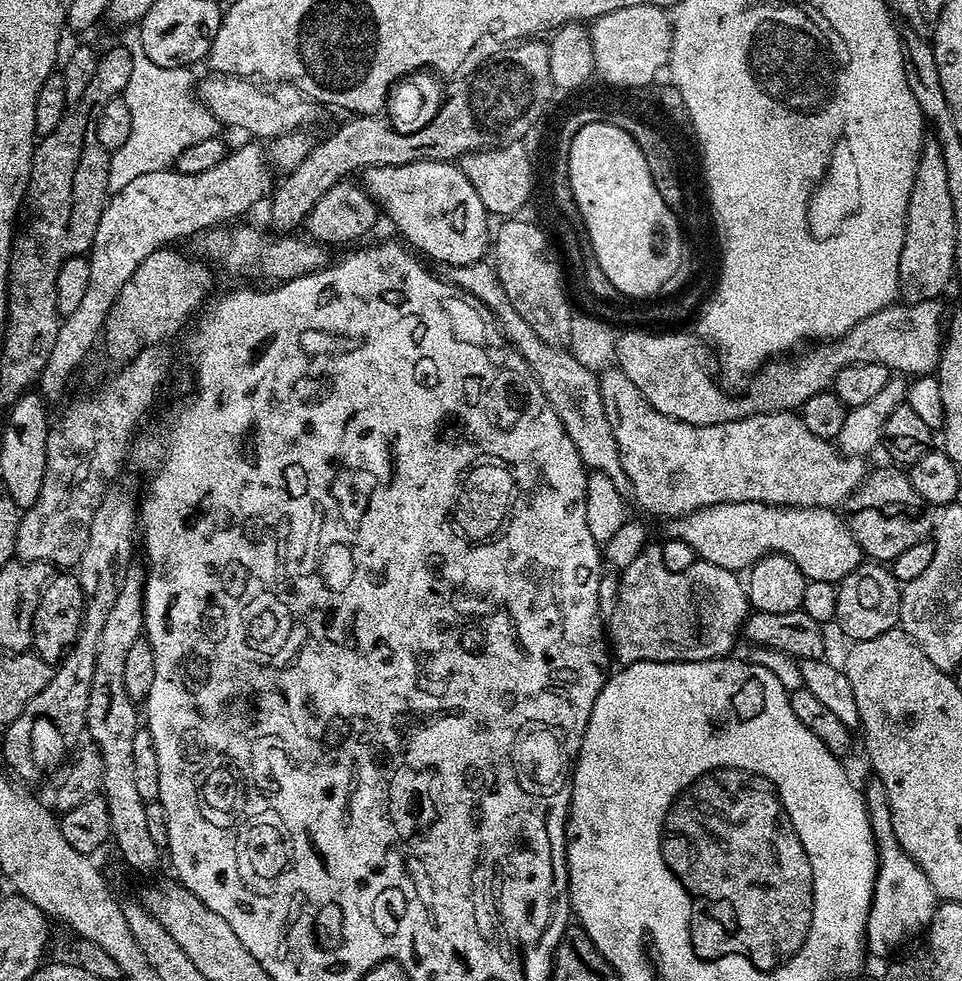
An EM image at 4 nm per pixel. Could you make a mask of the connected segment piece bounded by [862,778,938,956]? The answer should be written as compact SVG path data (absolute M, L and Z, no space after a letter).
M869 779L868 785L863 785L864 800L868 804L868 817L872 833L876 839L876 855L878 867L876 870L876 885L872 895L872 905L868 915L868 935L866 948L869 953L884 956L895 950L899 944L907 942L911 936L916 936L927 929L934 918L938 897L930 886L930 878L922 874L922 870L902 850L898 838L894 838L894 826L890 818L890 806L886 798L886 786L878 779Z

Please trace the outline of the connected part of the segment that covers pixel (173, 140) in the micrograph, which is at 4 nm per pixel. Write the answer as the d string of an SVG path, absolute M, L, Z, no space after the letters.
M128 26L123 32L122 47L130 50L130 58L134 62L134 70L130 70L130 82L126 82L122 93L126 106L130 106L130 134L126 137L126 142L122 142L122 146L118 146L118 150L108 157L109 193L122 190L127 184L134 182L134 178L142 178L142 174L154 174L171 169L178 154L182 154L186 146L194 146L194 142L202 142L217 135L222 128L215 114L198 99L194 91L194 80L192 82L191 71L188 68L163 68L158 66L158 62L150 62L150 58L146 58L146 50L142 50L139 27Z

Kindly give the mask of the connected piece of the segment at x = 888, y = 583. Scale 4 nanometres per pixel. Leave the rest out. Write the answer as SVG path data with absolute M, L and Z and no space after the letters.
M860 563L845 580L840 581L836 589L838 606L835 627L840 627L852 642L878 638L878 634L886 634L900 623L901 591L901 585L883 563Z

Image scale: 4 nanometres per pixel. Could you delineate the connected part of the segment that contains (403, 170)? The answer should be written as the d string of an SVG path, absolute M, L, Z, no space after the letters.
M419 160L402 166L372 166L363 169L363 176L362 184L367 193L382 209L383 215L388 215L396 223L397 230L405 236L403 239L417 253L425 252L430 259L437 260L443 266L479 264L489 255L490 213L486 206L482 206L482 198L478 198L474 186L470 186L470 178L466 178L466 174L462 174L455 163L446 160Z

